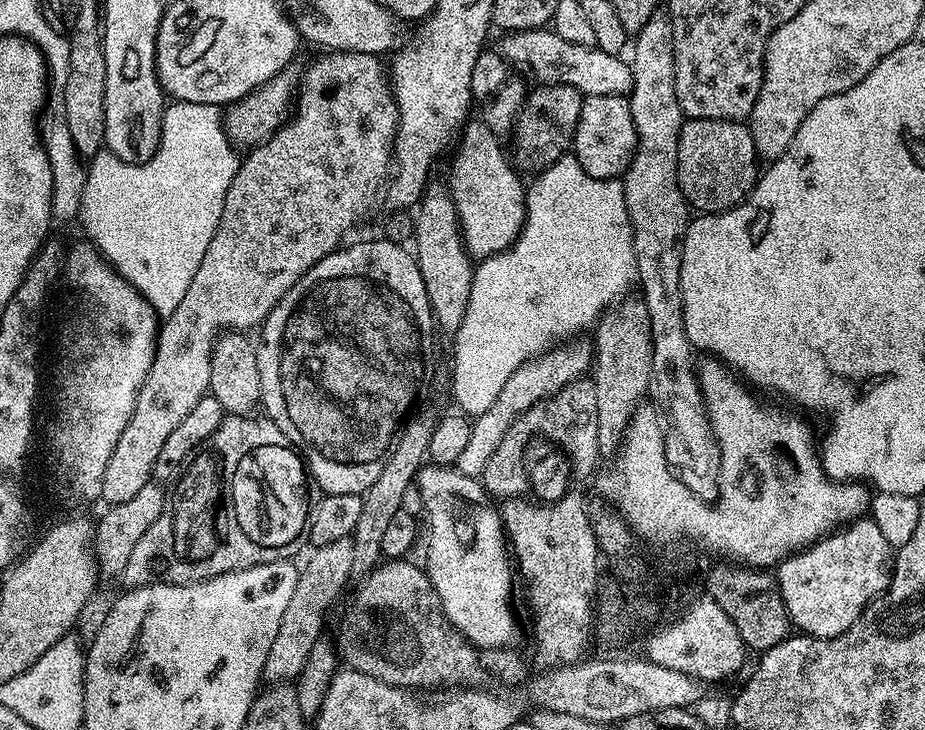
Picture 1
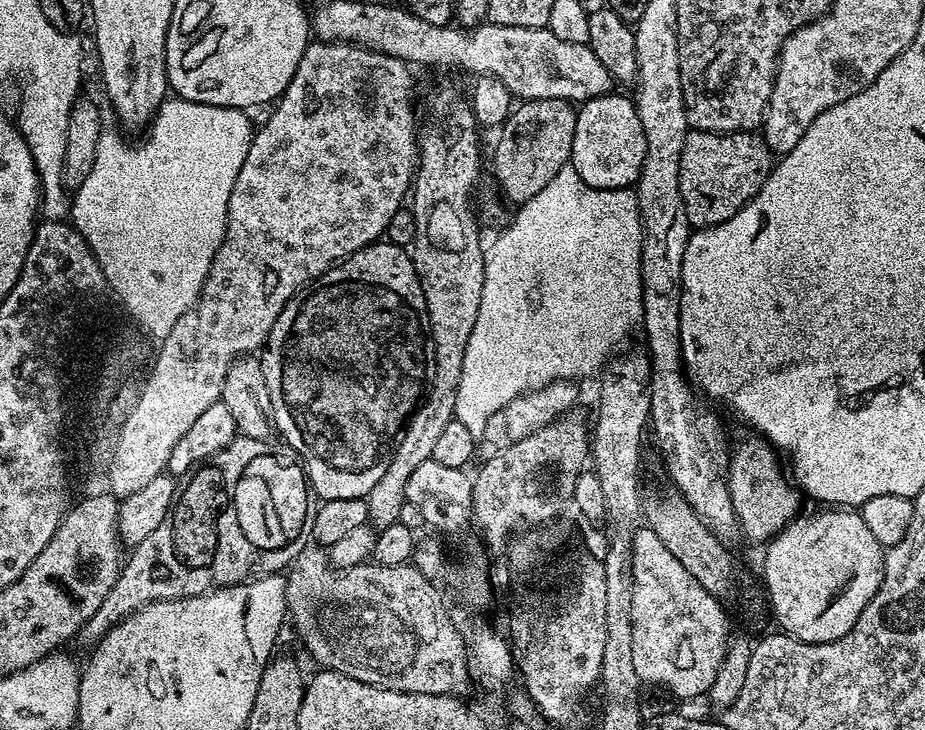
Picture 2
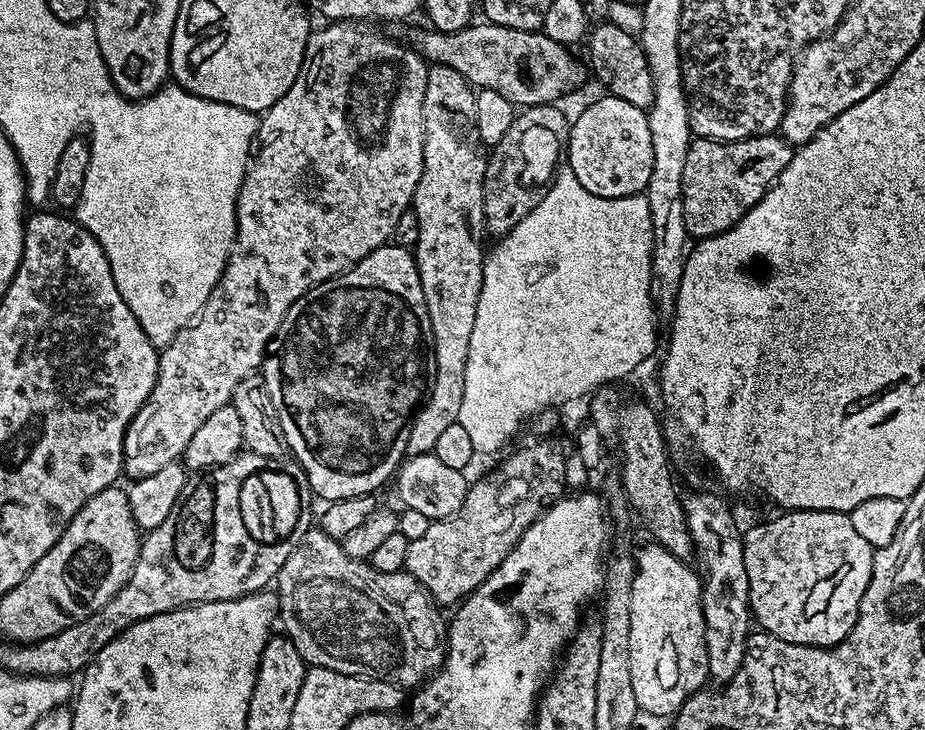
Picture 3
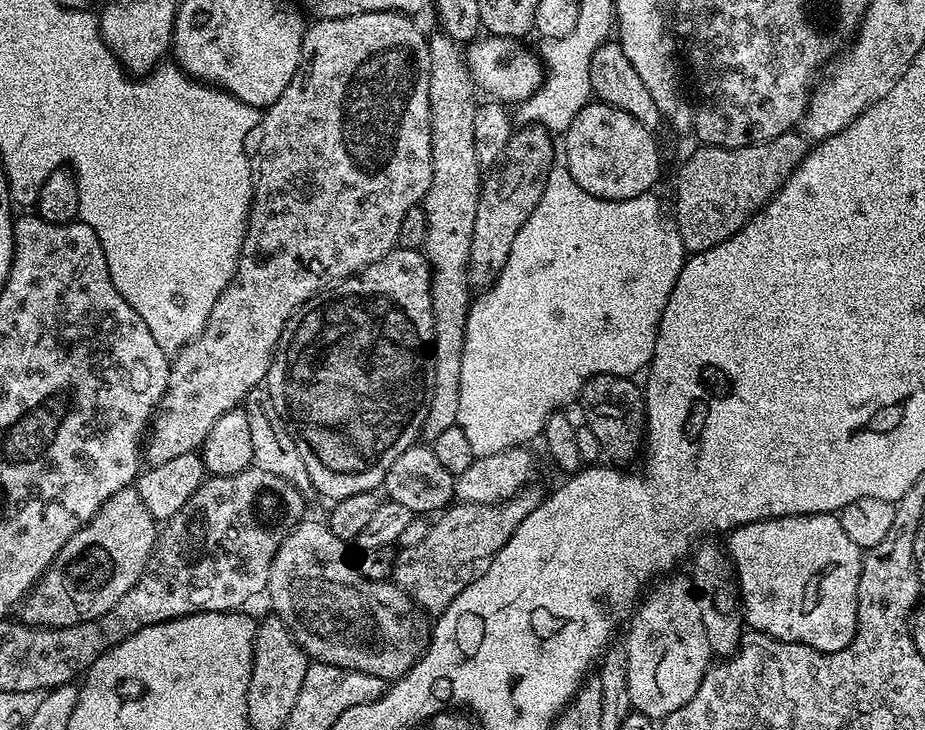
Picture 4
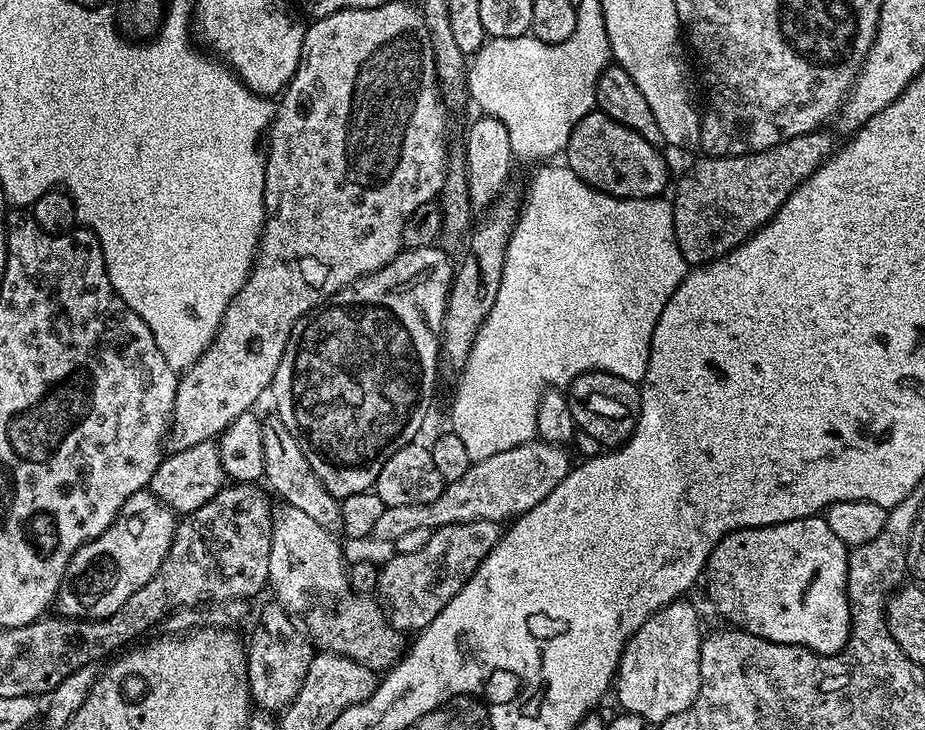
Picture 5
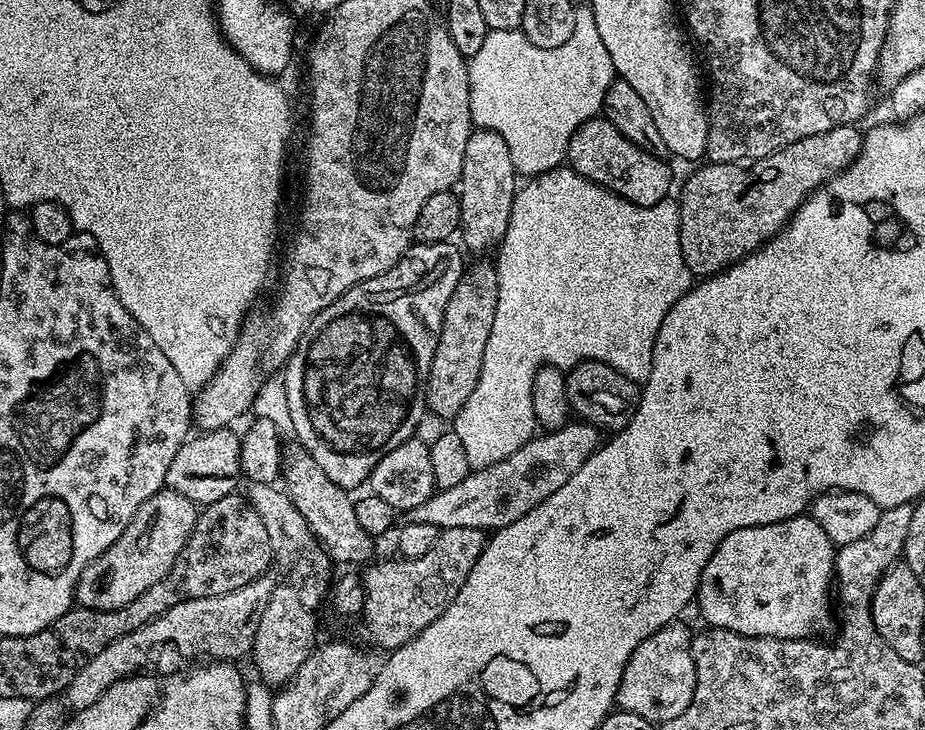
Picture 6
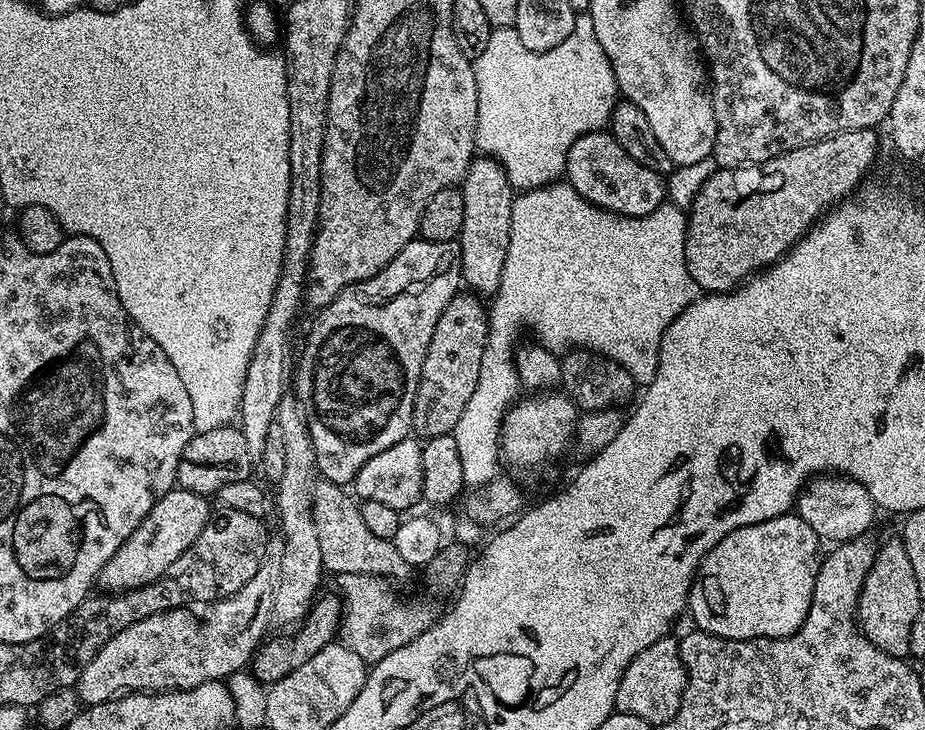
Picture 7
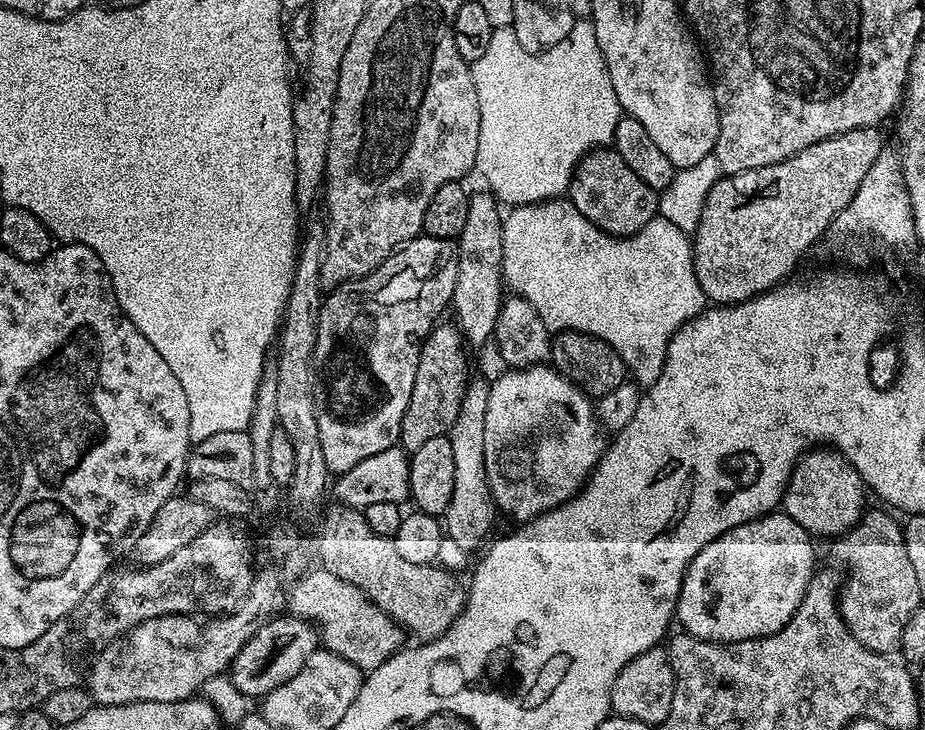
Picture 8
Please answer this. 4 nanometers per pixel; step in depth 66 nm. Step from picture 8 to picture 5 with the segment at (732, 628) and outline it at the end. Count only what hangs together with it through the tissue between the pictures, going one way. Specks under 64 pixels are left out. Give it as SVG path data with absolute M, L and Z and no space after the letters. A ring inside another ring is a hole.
M820 514L807 516L806 518L798 518L790 522L782 522L781 524L762 526L761 528L743 528L737 532L732 532L728 536L724 536L718 542L716 549L712 551L712 557L708 560L706 569L708 596L712 599L713 606L716 607L726 619L733 620L733 622L736 623L733 625L735 625L737 629L754 634L758 638L766 638L770 642L778 642L779 644L802 644L812 652L817 652L823 656L832 656L847 646L848 639L852 633L852 615L850 614L847 594L849 551L849 545L844 544L842 538L838 538L838 534L834 534L834 530L830 530L827 519Z

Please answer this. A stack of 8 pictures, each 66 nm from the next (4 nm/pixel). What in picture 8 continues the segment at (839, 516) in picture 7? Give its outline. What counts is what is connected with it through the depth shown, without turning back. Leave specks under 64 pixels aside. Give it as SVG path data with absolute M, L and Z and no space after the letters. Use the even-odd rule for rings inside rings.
M817 446L805 452L796 463L784 491L782 511L794 518L794 522L798 522L798 526L805 528L813 538L839 538L849 532L864 515L864 492L864 479L841 452Z

